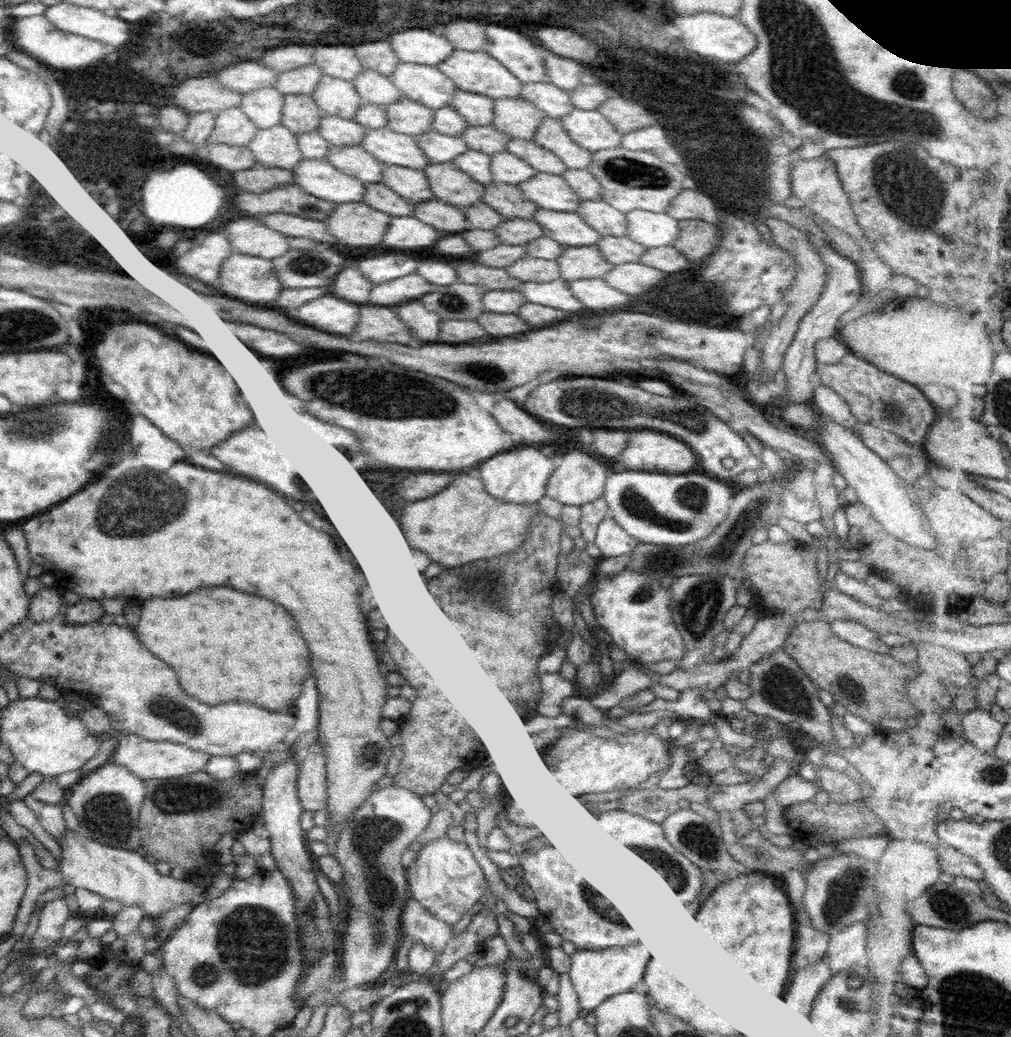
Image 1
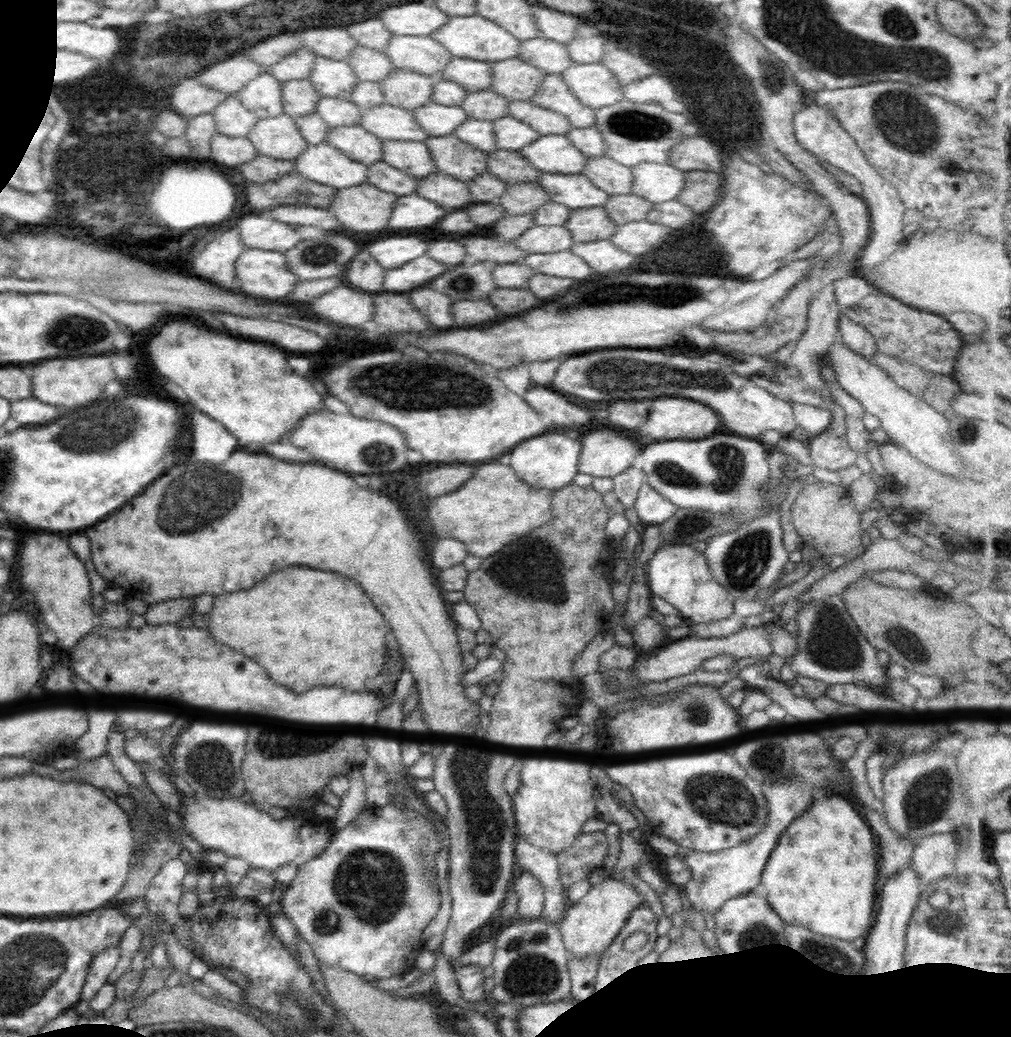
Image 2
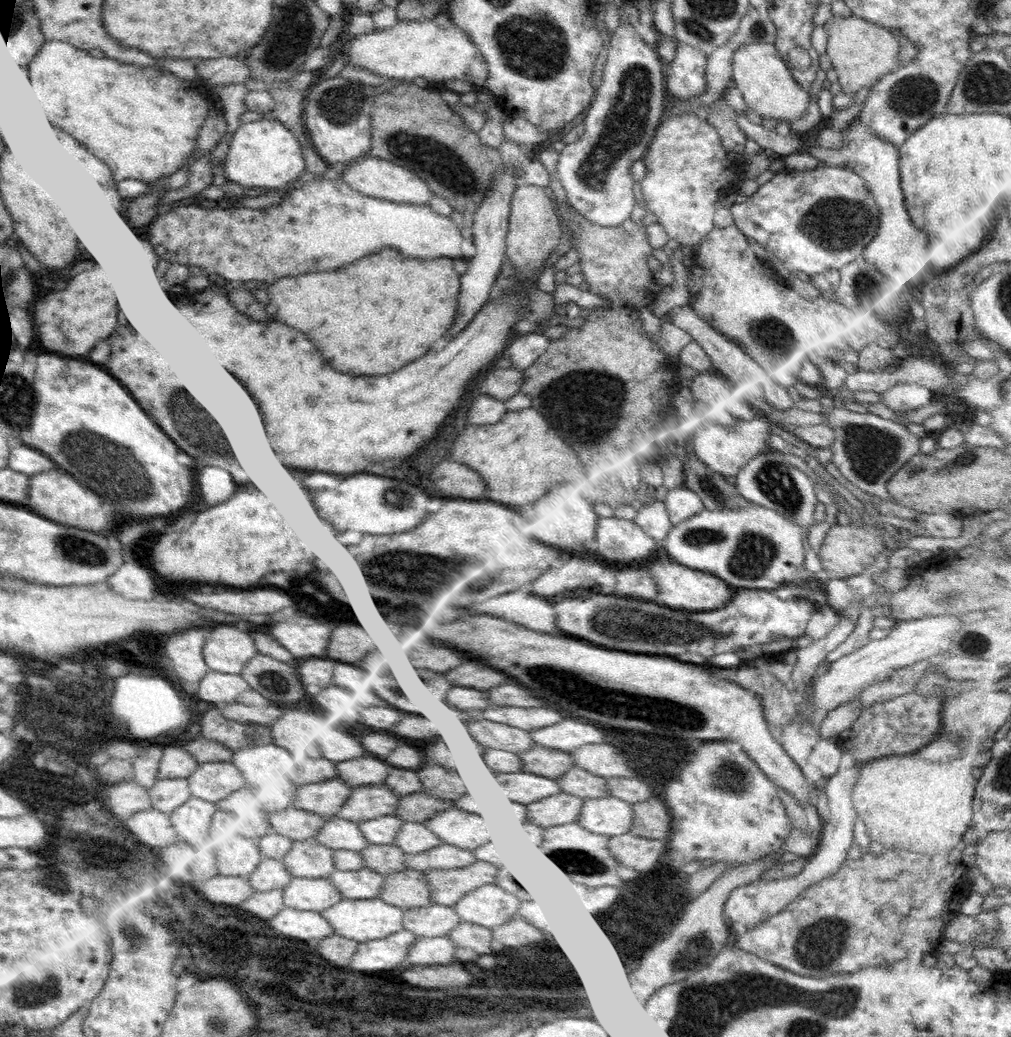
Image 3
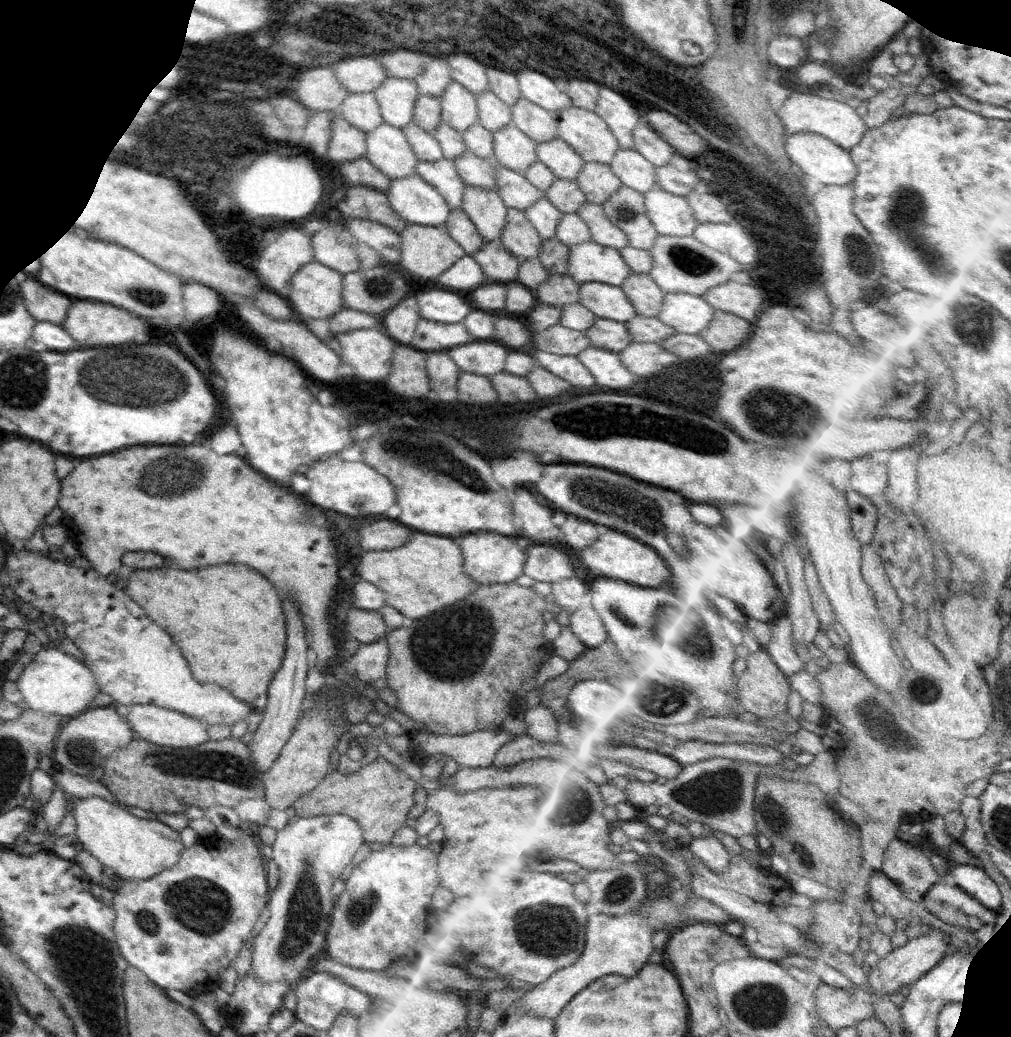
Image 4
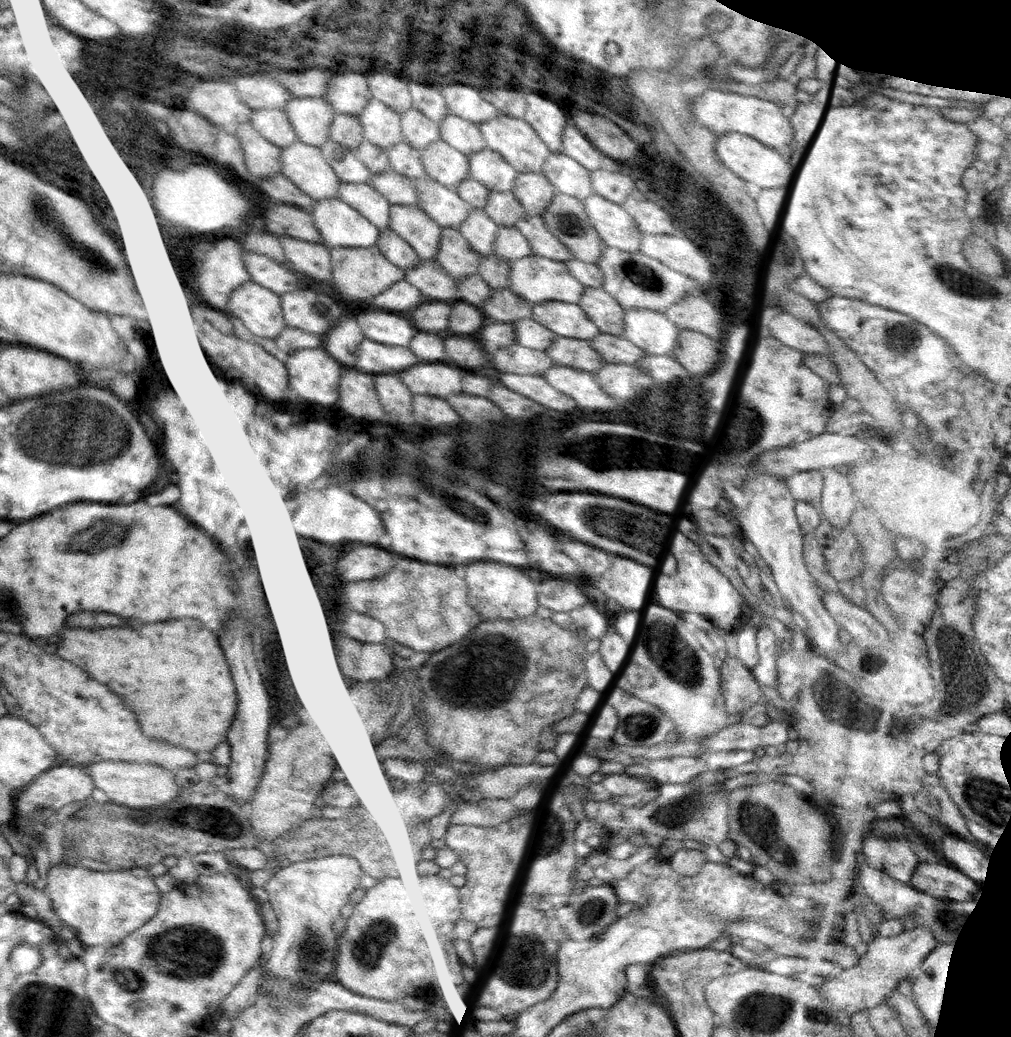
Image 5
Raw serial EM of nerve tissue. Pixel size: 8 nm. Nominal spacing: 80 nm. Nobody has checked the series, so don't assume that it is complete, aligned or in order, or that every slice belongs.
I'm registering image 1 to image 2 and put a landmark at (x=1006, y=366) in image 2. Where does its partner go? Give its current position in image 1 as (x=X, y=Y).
(x=975, y=440)

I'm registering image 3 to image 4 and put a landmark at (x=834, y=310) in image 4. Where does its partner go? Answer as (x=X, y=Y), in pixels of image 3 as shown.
(x=706, y=893)

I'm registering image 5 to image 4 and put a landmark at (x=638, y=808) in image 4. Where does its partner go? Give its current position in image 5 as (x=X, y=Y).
(x=615, y=835)

